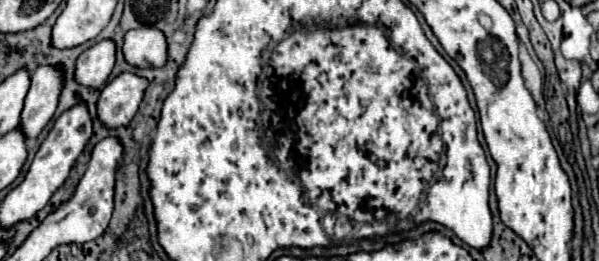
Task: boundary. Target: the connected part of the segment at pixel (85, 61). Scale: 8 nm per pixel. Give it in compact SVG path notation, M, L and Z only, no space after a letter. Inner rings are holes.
M102 40L88 50L84 50L76 58L76 68L74 68L74 80L82 86L88 88L100 88L108 80L114 62L116 62L116 46L112 40Z

